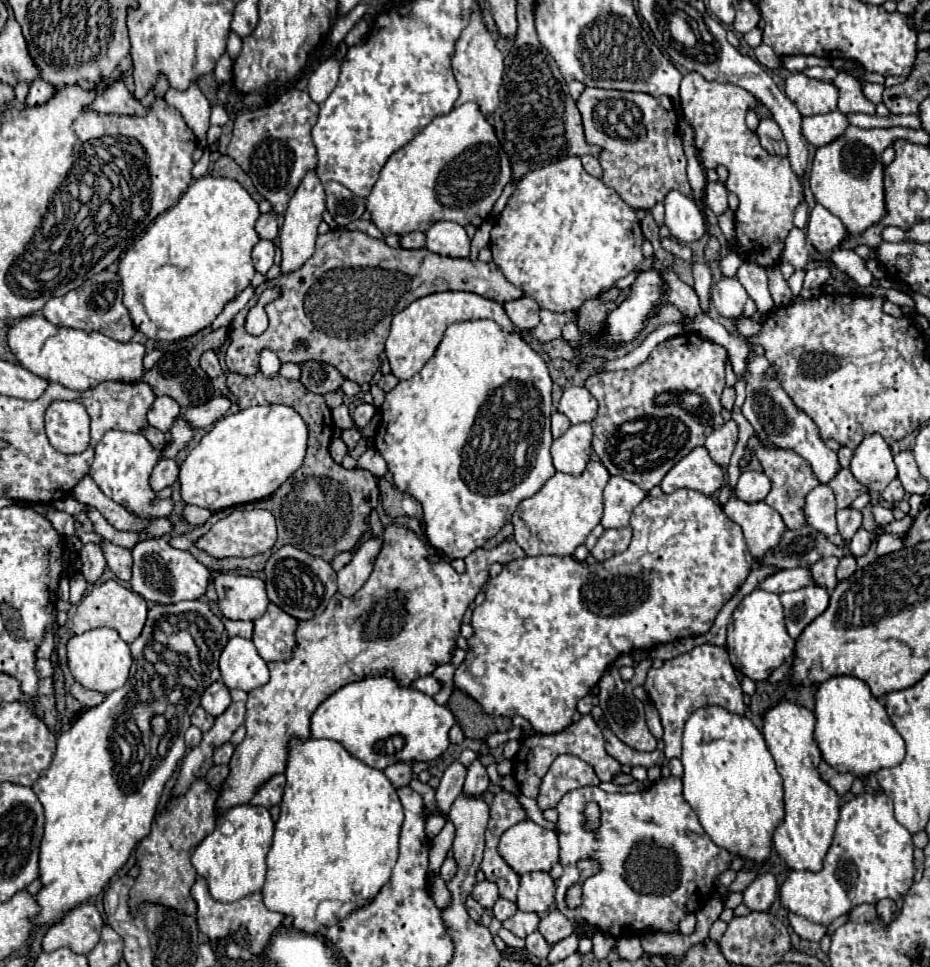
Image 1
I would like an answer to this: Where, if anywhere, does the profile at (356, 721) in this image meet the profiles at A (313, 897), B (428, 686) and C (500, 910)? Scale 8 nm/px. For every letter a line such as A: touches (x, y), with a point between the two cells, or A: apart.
A: touches (349, 751)
B: touches (421, 691)
C: apart

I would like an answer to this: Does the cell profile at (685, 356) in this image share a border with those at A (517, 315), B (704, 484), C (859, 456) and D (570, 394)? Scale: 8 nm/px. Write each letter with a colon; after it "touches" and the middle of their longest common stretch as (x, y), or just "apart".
A: apart
B: touches (679, 460)
C: apart
D: touches (595, 399)

